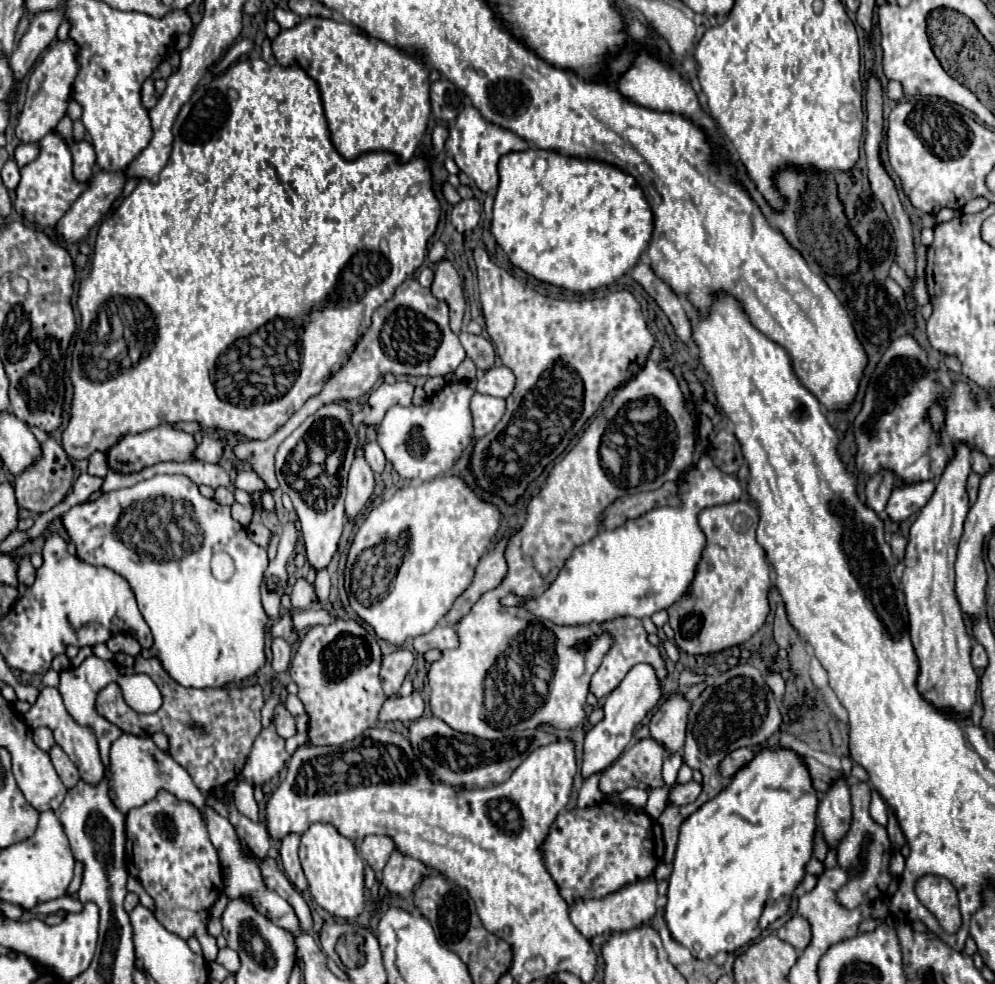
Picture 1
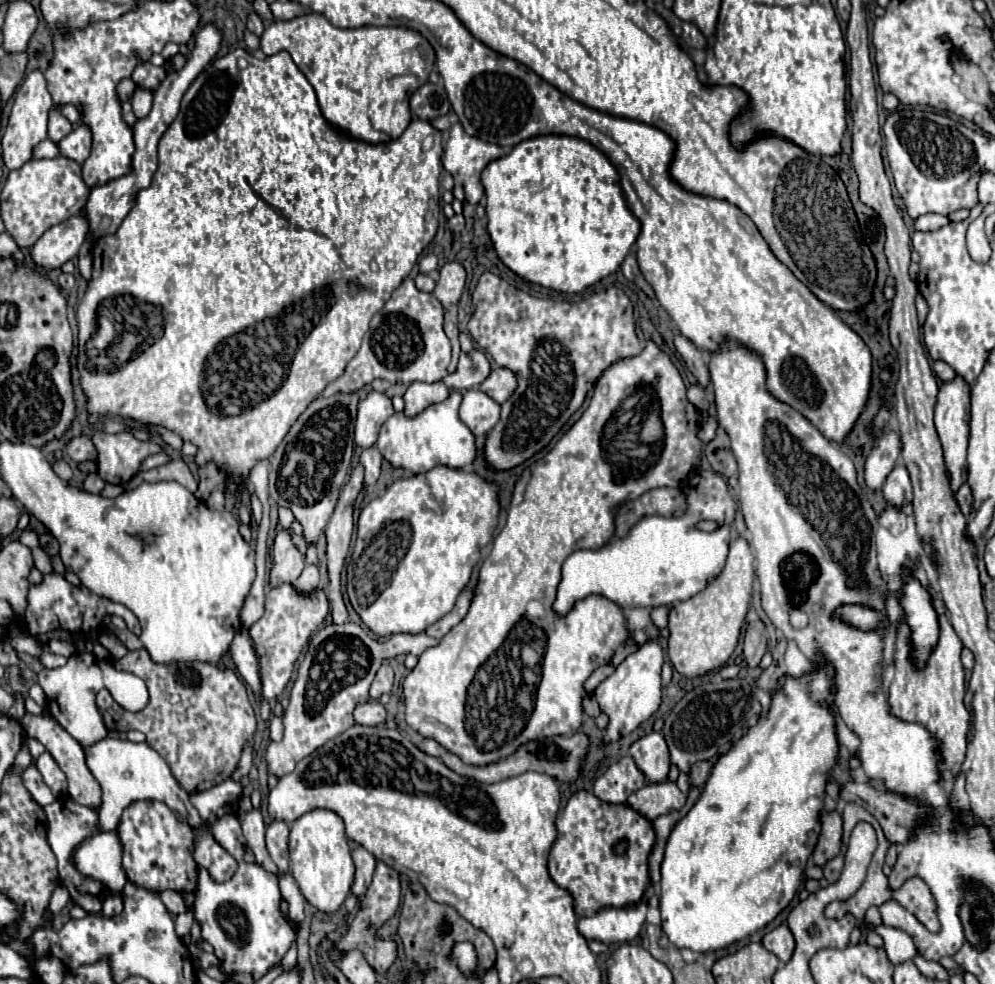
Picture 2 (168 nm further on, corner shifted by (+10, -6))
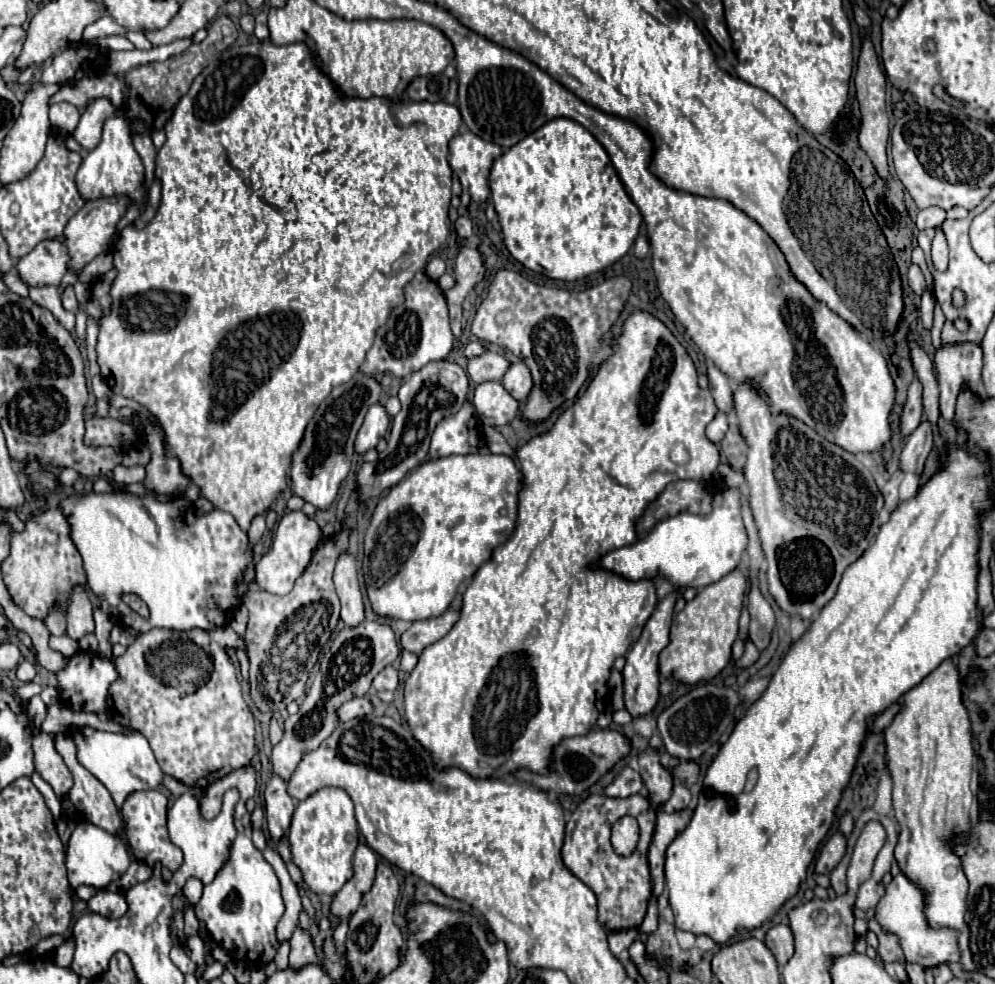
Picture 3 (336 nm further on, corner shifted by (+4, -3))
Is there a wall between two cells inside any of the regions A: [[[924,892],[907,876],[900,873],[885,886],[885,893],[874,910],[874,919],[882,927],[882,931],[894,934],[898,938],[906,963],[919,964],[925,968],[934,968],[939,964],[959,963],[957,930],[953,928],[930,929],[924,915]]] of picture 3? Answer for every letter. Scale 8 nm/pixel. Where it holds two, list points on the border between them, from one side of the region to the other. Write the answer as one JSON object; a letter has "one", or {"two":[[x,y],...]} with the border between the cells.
{"A":"one"}

